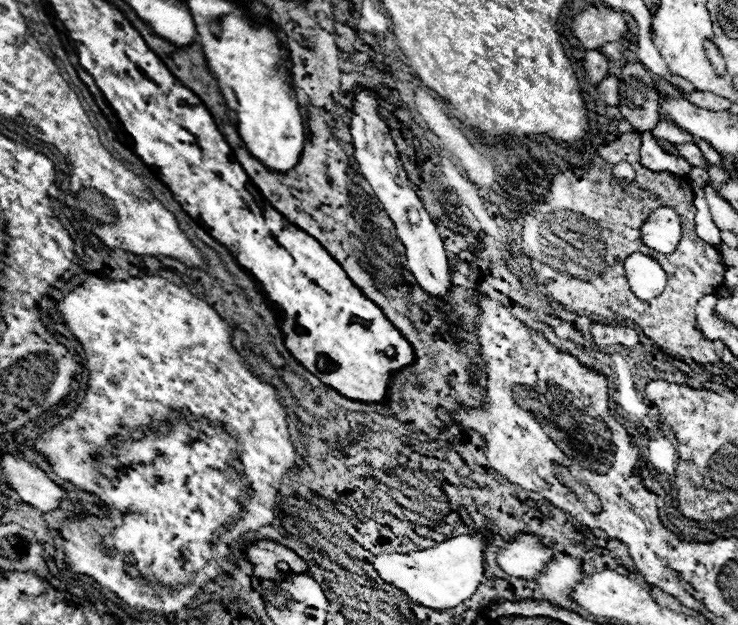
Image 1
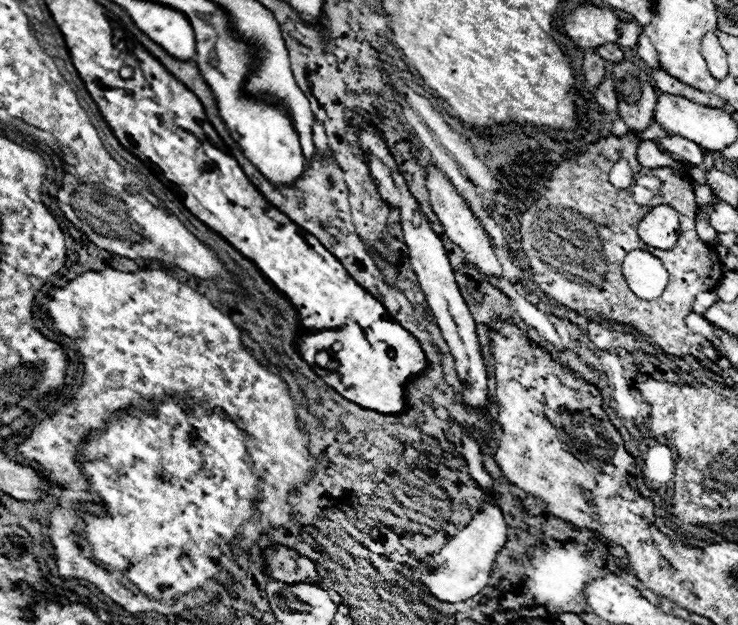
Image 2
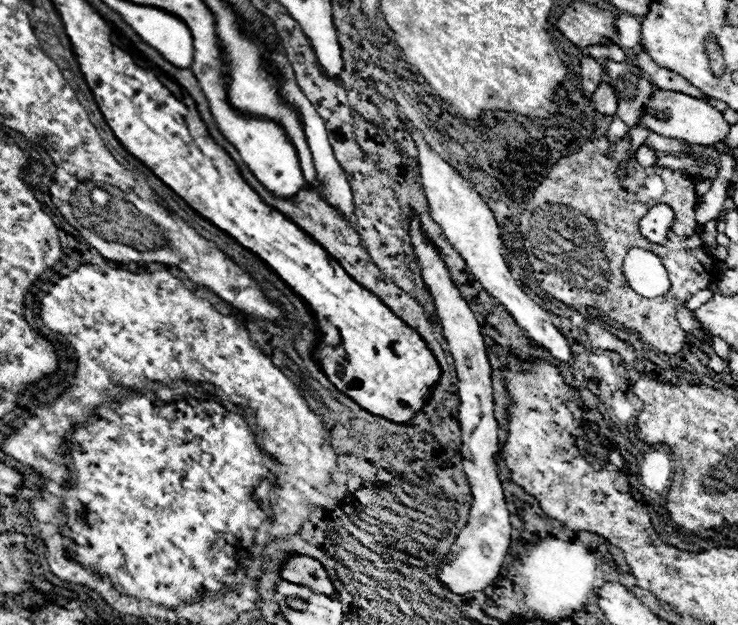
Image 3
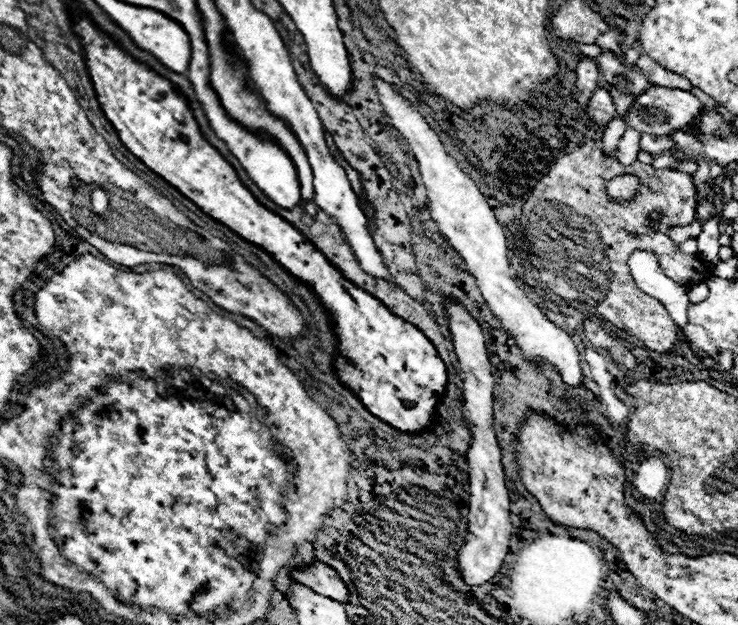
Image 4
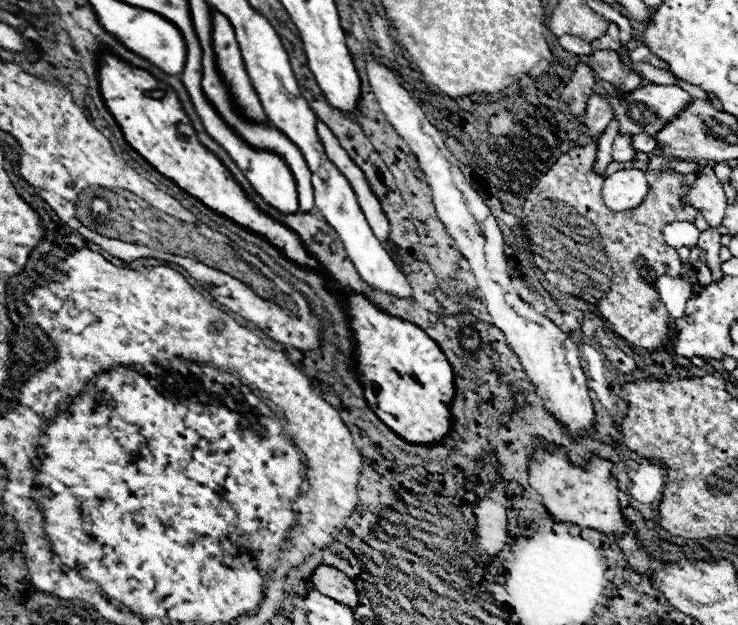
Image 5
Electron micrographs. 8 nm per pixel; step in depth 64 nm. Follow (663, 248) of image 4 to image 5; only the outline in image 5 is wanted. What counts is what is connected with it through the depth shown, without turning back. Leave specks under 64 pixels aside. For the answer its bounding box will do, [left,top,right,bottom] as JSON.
[528,144,698,348]

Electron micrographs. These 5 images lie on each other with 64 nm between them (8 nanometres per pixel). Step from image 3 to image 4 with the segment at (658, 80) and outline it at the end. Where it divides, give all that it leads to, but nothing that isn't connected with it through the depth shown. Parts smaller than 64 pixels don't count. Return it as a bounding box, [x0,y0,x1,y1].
[636,54,692,90]

